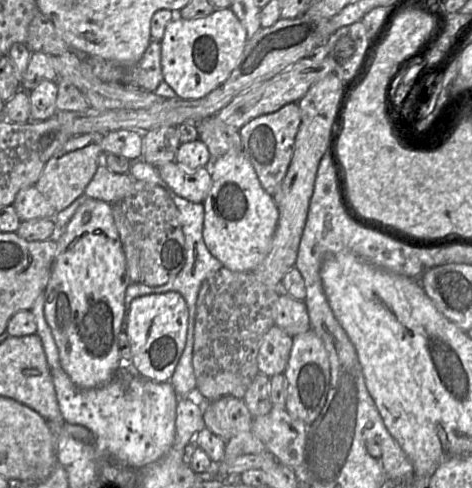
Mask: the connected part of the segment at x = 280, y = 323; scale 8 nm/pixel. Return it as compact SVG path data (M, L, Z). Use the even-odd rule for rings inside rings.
M281 293L273 306L274 323L290 336L311 330L310 319L304 301Z

